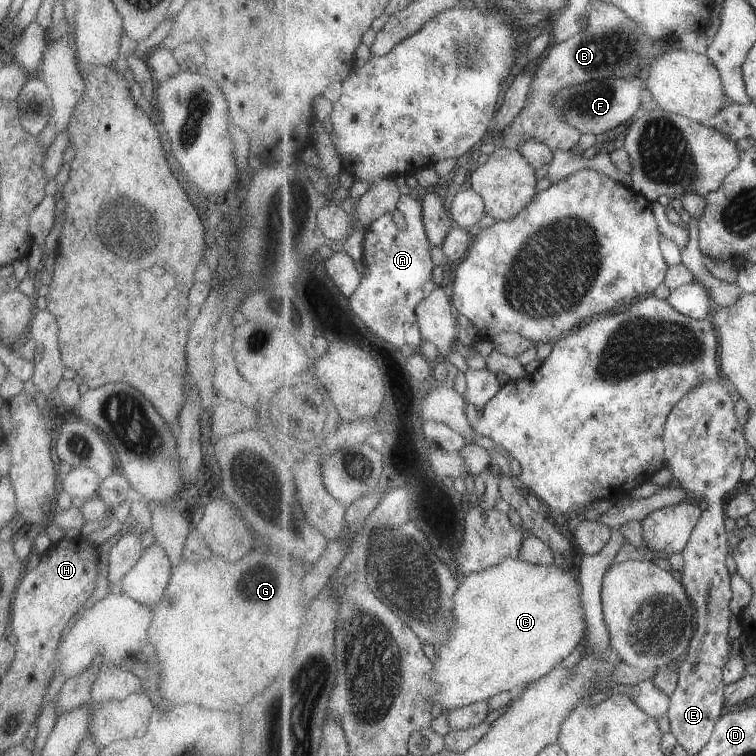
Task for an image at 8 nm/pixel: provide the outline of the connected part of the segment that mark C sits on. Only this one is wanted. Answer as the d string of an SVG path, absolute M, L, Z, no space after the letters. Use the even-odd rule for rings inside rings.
M578 553L578 559L576 559L574 563L567 565L565 569L561 569L558 565L555 565L554 562L551 566L547 566L547 564L533 564L533 562L527 562L527 560L521 557L506 558L497 566L466 575L456 594L454 612L455 634L453 634L453 630L451 630L449 646L443 644L443 646L439 648L437 660L435 660L435 666L433 666L433 682L437 682L437 686L439 686L439 692L433 696L433 704L436 702L439 703L444 712L455 710L455 708L463 708L463 706L489 700L491 696L495 696L495 694L499 694L499 692L503 692L503 690L514 693L519 688L525 688L533 682L539 682L539 680L547 676L549 672L561 667L561 663L577 648L577 644L583 640L584 636L587 636L588 632L587 618L585 616L585 602L584 599L581 598L584 593L583 586L581 586L580 579L573 573L573 565L578 564L580 557Z

